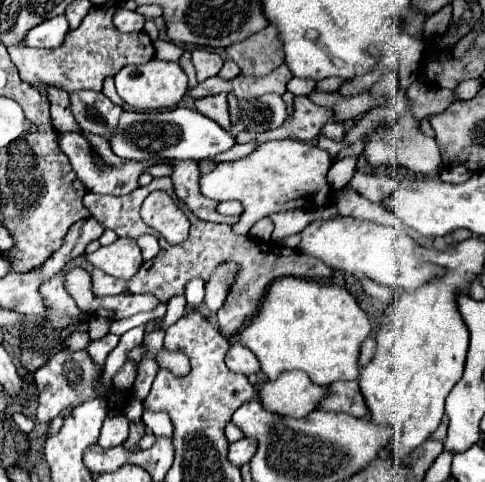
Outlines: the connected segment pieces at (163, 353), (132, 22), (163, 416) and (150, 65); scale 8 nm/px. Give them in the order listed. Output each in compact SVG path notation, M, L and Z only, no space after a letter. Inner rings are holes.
M162 348L156 354L156 362L160 368L170 370L174 376L186 376L190 372L190 360L182 352L170 352L170 350Z
M118 6L114 12L114 26L120 32L140 32L144 28L144 16Z
M146 410L142 416L144 424L154 432L154 436L172 436L172 420L166 412L150 412Z
M152 58L150 62L142 64L142 66L126 66L116 74L116 88L118 94L122 96L122 100L138 110L138 112L154 112L160 108L174 108L176 104L180 104L180 100L184 98L186 90L188 90L188 76L184 74L184 70L180 68L178 62L166 62L166 60L158 60Z

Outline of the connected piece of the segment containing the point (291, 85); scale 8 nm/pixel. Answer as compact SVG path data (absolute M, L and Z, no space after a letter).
M292 78L288 82L288 90L294 96L308 96L310 92L316 90L316 82L314 80L304 80L304 78Z

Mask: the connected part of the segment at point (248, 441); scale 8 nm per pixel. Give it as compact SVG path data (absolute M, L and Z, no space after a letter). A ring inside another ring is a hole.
M240 438L238 442L230 444L230 450L228 450L228 460L236 466L242 466L242 464L248 464L250 458L254 456L258 448L258 442L254 438Z

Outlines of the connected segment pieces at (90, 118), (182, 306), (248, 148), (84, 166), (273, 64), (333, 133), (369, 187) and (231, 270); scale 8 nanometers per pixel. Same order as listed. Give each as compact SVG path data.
M78 90L70 94L70 108L82 130L100 134L104 138L110 138L122 112L122 108L108 96L94 90Z
M184 296L170 298L170 302L168 302L168 312L166 312L166 316L164 316L164 324L156 324L156 326L160 326L160 328L166 330L166 328L172 326L178 318L182 318L184 312L186 312L186 298L184 298Z
M250 142L246 144L235 144L230 150L223 152L213 158L215 162L234 161L246 157L254 150L256 150L258 144L256 142Z
M66 132L66 134L58 134L58 144L62 148L62 152L68 156L76 176L84 182L84 186L88 188L88 192L96 192L96 194L110 194L110 196L124 196L124 194L130 194L132 190L138 188L138 178L140 174L150 168L150 166L156 166L156 164L163 164L168 162L164 159L151 159L146 162L124 162L122 166L104 166L104 168L98 168L96 162L94 162L94 152L92 152L92 146L90 142L80 136L80 134L74 134L74 132Z
M274 24L244 40L244 48L227 48L227 55L242 68L242 76L270 74L284 62L282 42Z
M348 120L348 122L330 122L322 128L322 136L328 136L332 140L342 140L342 136L346 134L346 126L352 126L354 120Z
M358 168L350 180L350 186L370 202L378 204L384 202L384 198L394 190L394 182L386 174L370 174Z
M224 262L218 266L212 274L212 278L206 282L206 298L204 302L208 304L210 312L218 312L218 308L224 304L226 294L230 292L230 286L234 284L234 274L238 272L238 264L234 262Z

